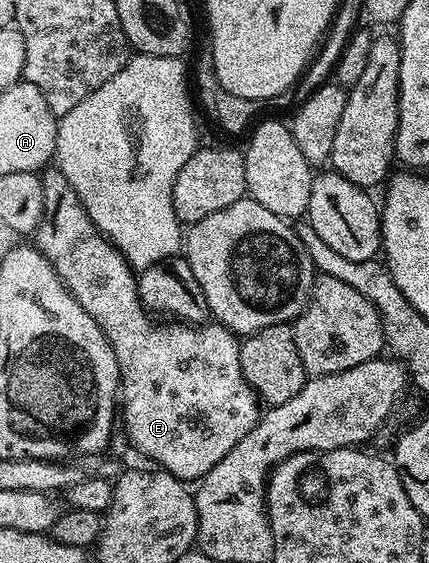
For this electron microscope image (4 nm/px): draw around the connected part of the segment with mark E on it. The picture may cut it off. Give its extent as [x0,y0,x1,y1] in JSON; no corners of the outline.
[37,169,261,481]

